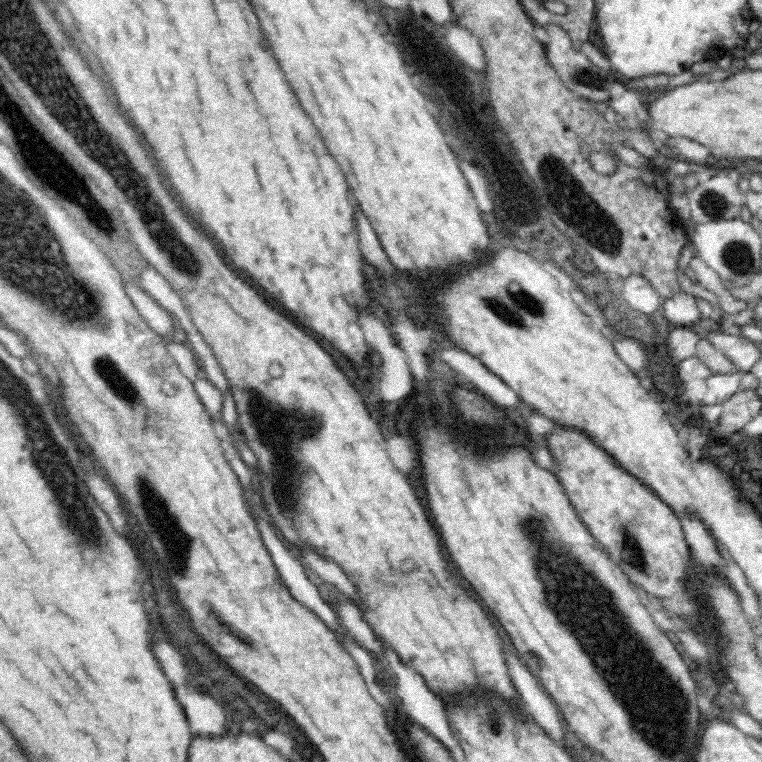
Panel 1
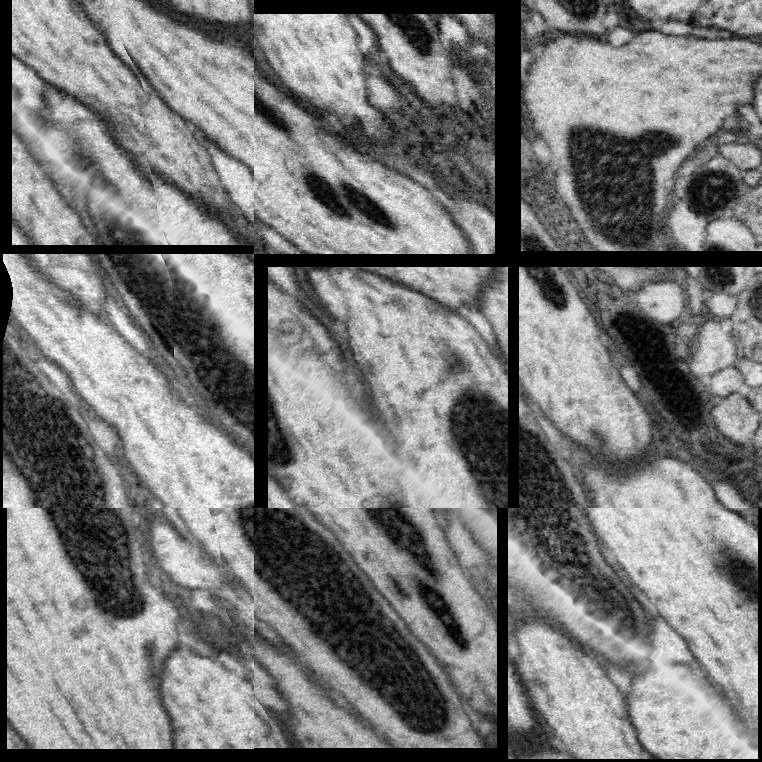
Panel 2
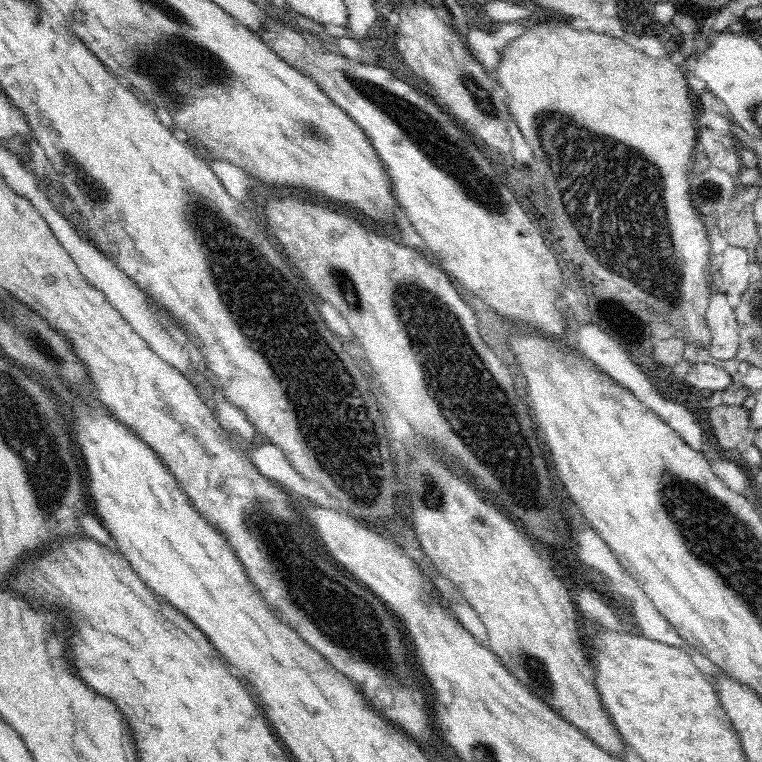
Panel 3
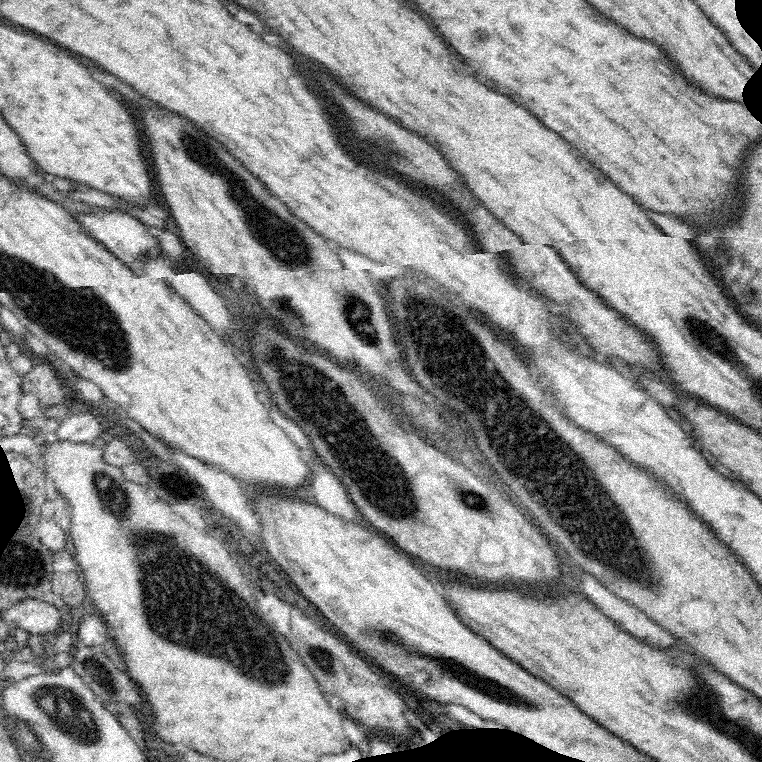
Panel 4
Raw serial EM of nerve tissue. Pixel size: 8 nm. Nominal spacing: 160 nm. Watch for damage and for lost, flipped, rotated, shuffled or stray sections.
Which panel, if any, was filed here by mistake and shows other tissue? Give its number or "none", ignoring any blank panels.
none

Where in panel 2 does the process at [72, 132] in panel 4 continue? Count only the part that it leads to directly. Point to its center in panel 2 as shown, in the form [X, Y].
[693, 727]

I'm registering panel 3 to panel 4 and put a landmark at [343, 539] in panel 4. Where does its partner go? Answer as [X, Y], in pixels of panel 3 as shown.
[453, 231]

